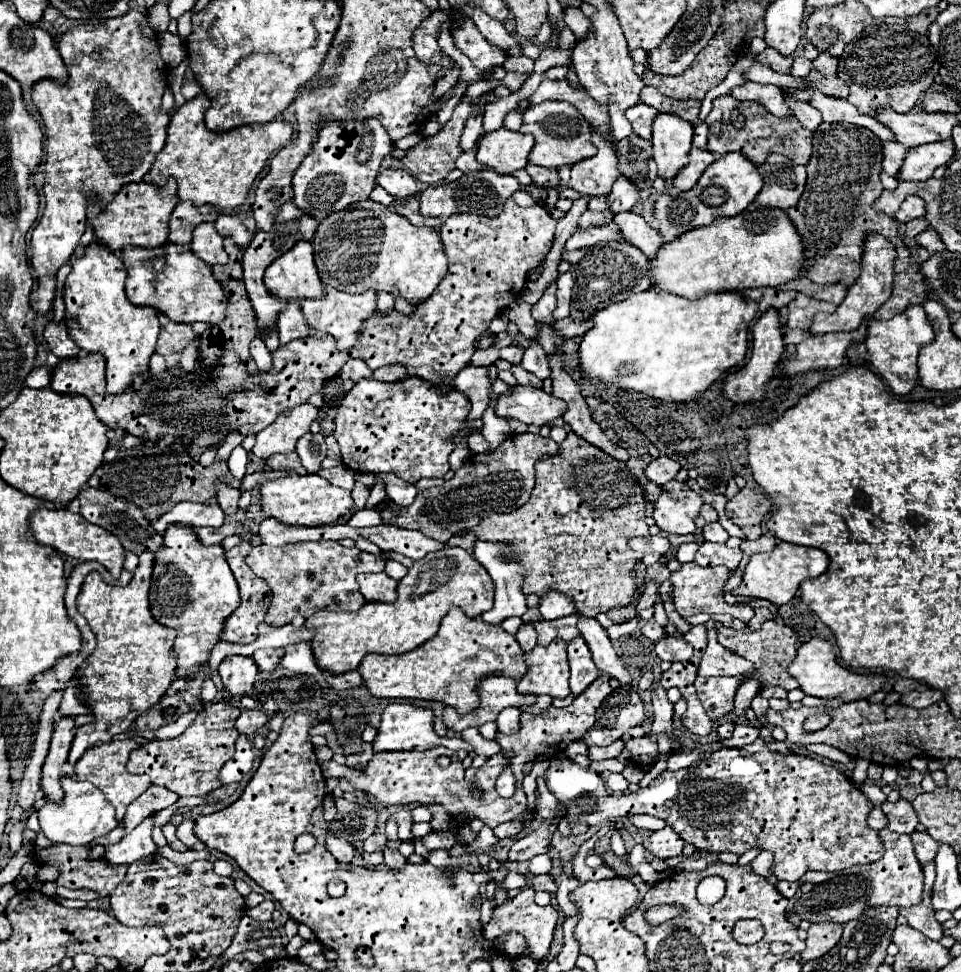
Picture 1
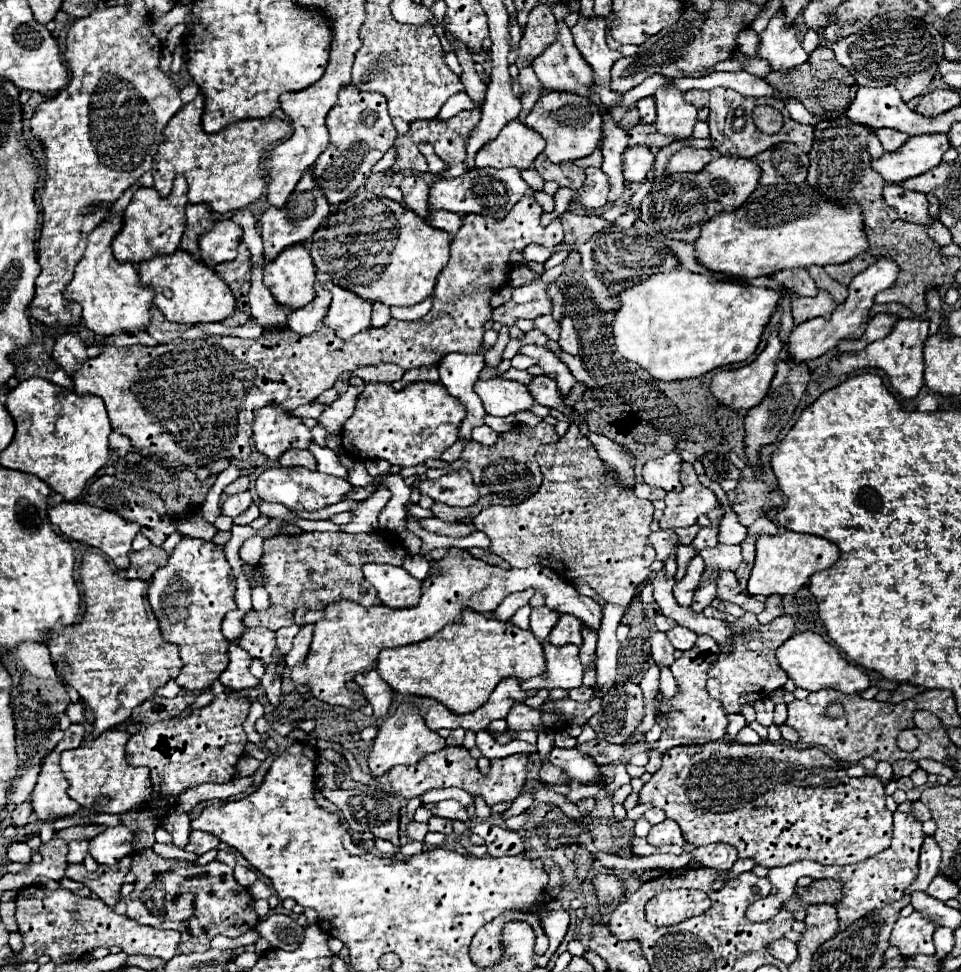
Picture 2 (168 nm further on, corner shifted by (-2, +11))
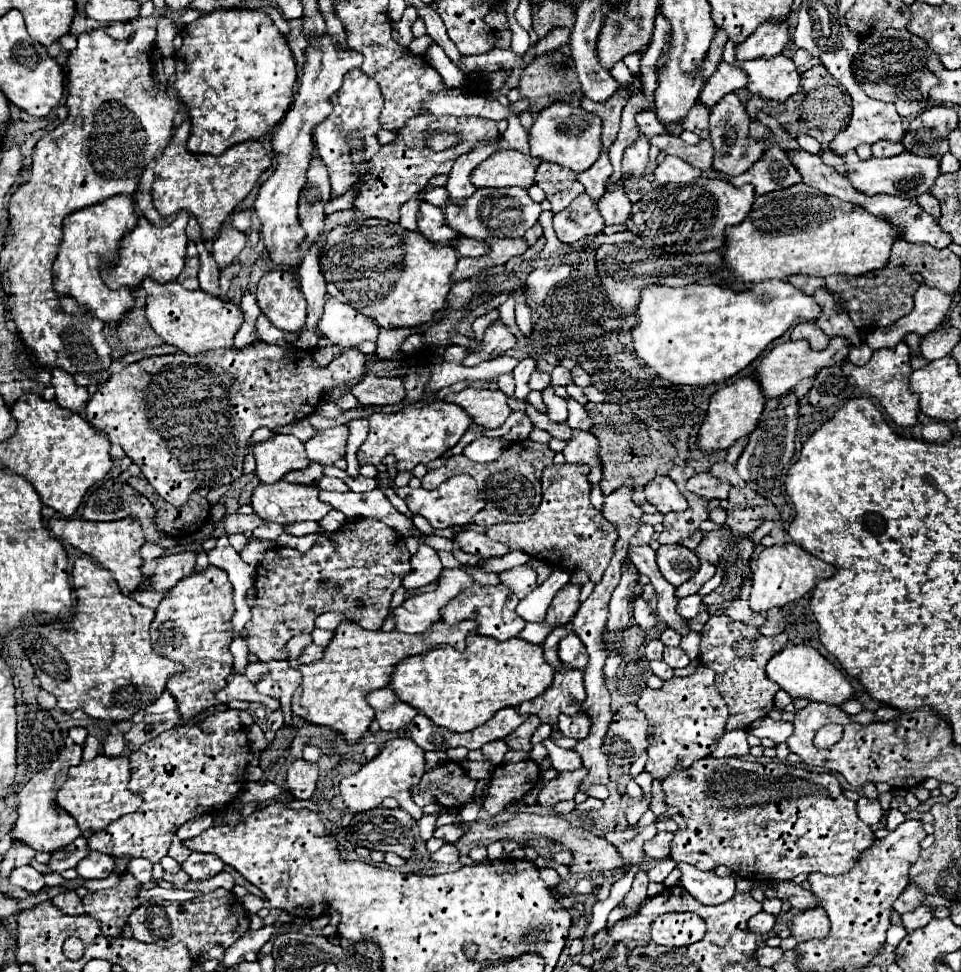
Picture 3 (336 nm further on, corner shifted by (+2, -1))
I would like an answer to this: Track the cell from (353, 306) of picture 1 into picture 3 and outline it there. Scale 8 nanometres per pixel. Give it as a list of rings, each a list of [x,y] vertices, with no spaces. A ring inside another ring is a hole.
[[[336,298],[326,300],[324,316],[318,328],[332,344],[342,348],[358,346],[364,340],[374,342],[380,334],[380,326],[372,318],[352,310],[348,304],[338,302]]]

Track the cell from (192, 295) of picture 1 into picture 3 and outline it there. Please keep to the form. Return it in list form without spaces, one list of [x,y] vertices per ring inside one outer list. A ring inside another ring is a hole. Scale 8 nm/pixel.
[[[152,278],[144,280],[142,288],[148,294],[148,304],[146,304],[146,318],[154,332],[166,342],[176,346],[188,356],[198,356],[208,350],[218,350],[218,348],[230,348],[234,344],[234,336],[238,328],[244,322],[242,312],[234,306],[228,304],[226,300],[220,300],[216,296],[208,296],[202,290],[186,290],[178,282],[152,282]]]

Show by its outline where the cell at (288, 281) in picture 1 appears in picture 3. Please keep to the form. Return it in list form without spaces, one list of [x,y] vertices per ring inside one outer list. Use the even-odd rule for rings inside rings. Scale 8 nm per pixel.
[[[268,272],[266,276],[262,276],[262,280],[258,282],[258,290],[256,290],[256,300],[258,306],[262,310],[262,314],[280,330],[284,332],[300,332],[304,328],[306,322],[306,300],[300,292],[300,280],[292,280],[292,276],[288,276],[288,272]]]

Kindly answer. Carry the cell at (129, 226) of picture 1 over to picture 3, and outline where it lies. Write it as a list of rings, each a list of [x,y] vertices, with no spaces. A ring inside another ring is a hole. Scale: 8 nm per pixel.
[[[182,210],[178,212],[176,220],[164,228],[156,228],[152,224],[148,224],[148,220],[144,220],[144,216],[138,218],[138,224],[132,232],[128,232],[124,236],[124,240],[120,240],[118,246],[118,264],[116,268],[112,268],[110,272],[102,272],[104,282],[108,284],[108,288],[116,290],[116,288],[138,288],[142,284],[144,278],[152,278],[156,282],[172,282],[178,278],[178,274],[184,268],[184,260],[186,260],[186,246],[188,246],[188,238],[184,234],[184,228],[188,224],[188,214]]]

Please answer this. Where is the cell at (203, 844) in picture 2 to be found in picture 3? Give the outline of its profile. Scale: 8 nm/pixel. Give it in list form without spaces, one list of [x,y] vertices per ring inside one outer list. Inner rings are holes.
[[[192,852],[182,864],[182,870],[190,876],[190,880],[208,880],[218,872],[222,872],[222,868],[224,868],[224,862],[218,856],[200,854],[200,852]]]

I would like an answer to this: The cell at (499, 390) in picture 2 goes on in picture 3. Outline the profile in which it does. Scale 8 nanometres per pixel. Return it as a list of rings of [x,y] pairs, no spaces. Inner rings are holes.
[[[466,388],[456,394],[444,396],[446,402],[454,402],[460,408],[464,408],[470,418],[484,426],[484,428],[496,428],[502,426],[504,420],[512,414],[510,406],[506,404],[506,394],[500,390],[478,390],[478,388]]]

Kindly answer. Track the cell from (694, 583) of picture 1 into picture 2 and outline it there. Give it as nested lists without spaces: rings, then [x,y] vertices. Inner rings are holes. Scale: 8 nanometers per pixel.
[[[718,570],[716,576],[718,576],[718,580],[716,580],[718,598],[738,604],[738,596],[740,596],[742,592],[740,592],[740,588],[738,588],[738,580],[736,580],[734,572],[730,572],[730,570],[726,570],[726,572],[724,572],[724,570]]]

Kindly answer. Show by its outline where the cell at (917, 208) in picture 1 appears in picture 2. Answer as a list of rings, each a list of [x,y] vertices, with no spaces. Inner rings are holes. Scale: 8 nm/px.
[[[886,184],[884,186],[884,200],[888,206],[892,206],[900,220],[912,222],[912,224],[930,224],[932,218],[928,216],[928,200],[920,192],[904,190],[898,184]]]

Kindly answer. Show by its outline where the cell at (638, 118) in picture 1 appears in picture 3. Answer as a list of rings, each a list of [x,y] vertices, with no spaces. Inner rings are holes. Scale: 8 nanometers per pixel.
[[[648,110],[648,112],[640,112],[640,114],[636,114],[636,124],[638,124],[640,132],[646,134],[648,138],[666,132],[666,126],[658,120],[658,116],[656,116],[654,110]]]

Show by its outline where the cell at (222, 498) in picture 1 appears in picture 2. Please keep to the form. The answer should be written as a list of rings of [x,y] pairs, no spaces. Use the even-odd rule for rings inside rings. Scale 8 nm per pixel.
[[[246,490],[246,492],[238,492],[238,494],[232,494],[224,500],[222,504],[222,514],[224,516],[230,516],[230,518],[236,518],[238,514],[242,514],[248,506],[252,504],[252,494]]]

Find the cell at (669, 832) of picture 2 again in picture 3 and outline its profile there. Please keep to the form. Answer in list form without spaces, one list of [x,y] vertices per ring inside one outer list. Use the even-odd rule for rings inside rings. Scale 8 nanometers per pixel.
[[[658,832],[652,840],[644,844],[644,854],[652,860],[664,860],[670,856],[670,842],[674,834],[672,832]]]

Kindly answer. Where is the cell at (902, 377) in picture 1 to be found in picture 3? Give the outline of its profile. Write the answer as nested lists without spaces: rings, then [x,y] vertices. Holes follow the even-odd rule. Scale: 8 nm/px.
[[[904,342],[888,348],[874,352],[870,362],[866,366],[854,366],[850,362],[842,362],[840,366],[832,368],[822,368],[816,378],[814,386],[808,394],[808,402],[812,406],[820,408],[830,408],[836,404],[842,404],[846,400],[852,400],[856,396],[874,396],[880,400],[888,416],[898,424],[898,426],[914,426],[918,418],[918,396],[910,392],[908,382],[910,382],[910,350]]]

